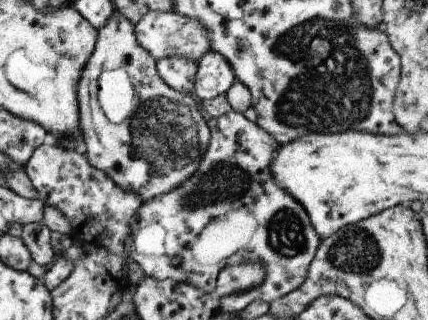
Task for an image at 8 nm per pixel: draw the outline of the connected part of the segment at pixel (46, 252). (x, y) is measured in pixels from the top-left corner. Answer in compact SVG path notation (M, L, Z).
M33 222L22 226L20 238L30 251L32 261L40 266L49 267L58 257L50 242L51 232L47 222Z

